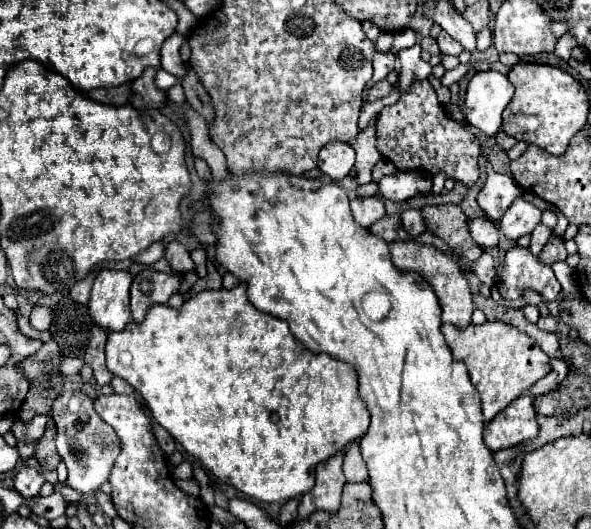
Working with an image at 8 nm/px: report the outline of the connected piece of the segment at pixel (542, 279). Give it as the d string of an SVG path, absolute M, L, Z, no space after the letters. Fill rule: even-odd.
M515 246L507 252L503 264L503 276L499 278L499 294L515 300L519 294L519 282L523 288L531 288L543 296L543 300L559 300L561 286L551 268L539 264L529 248Z

